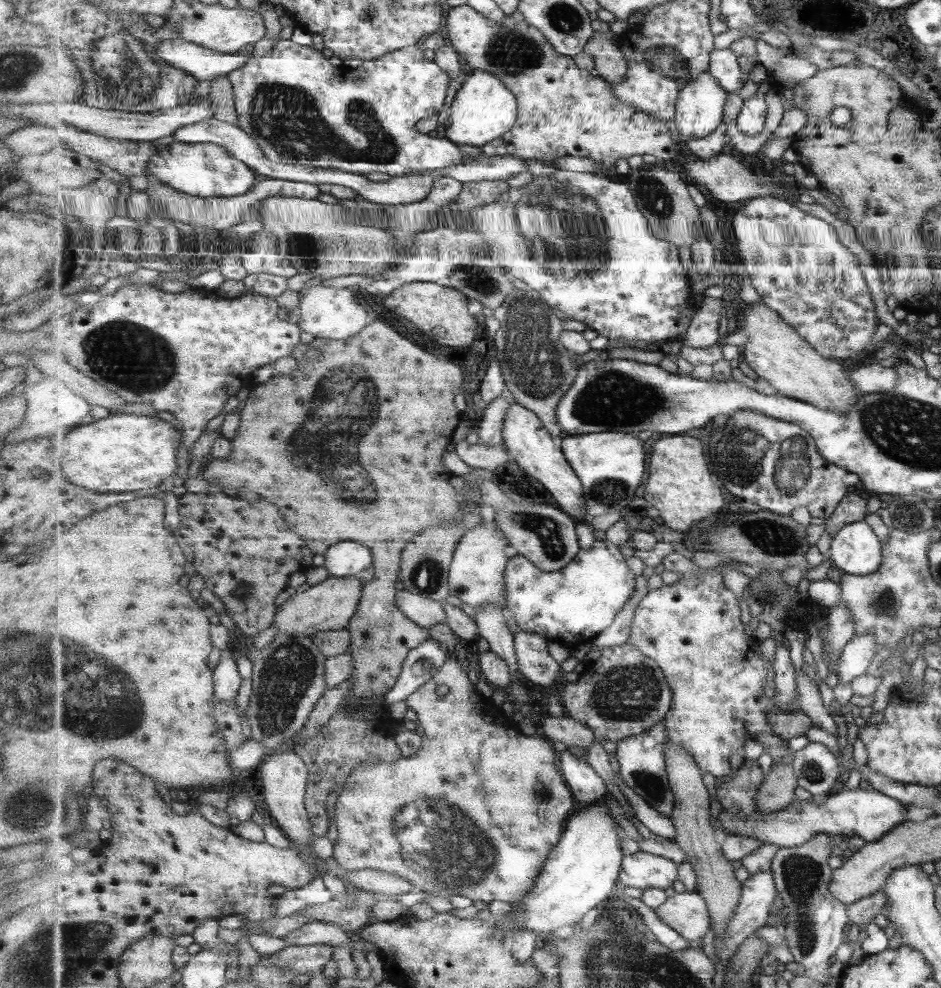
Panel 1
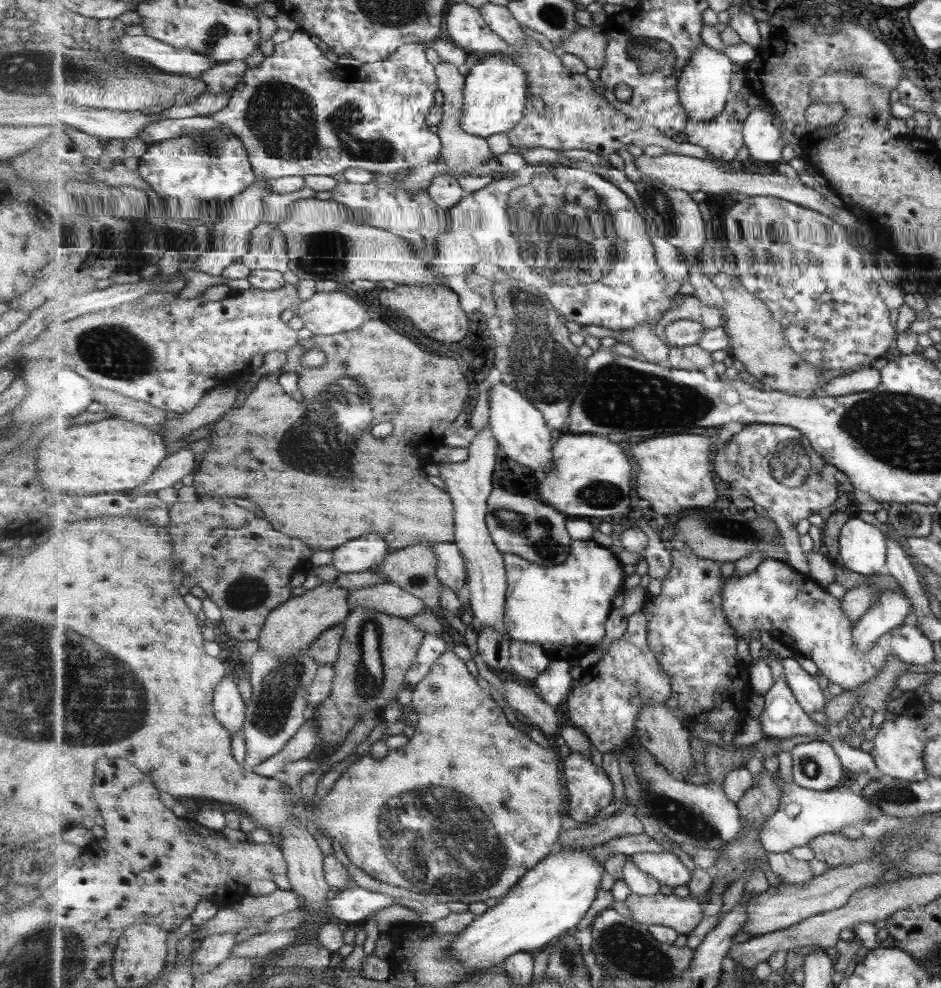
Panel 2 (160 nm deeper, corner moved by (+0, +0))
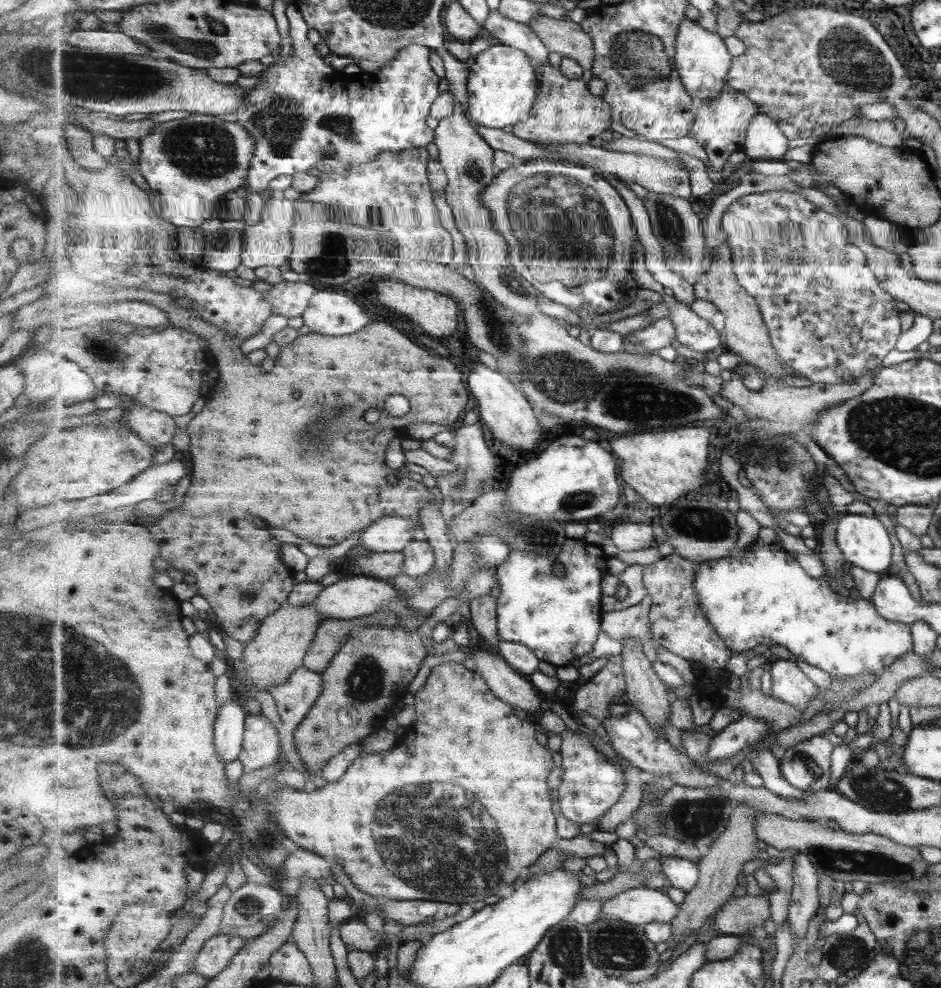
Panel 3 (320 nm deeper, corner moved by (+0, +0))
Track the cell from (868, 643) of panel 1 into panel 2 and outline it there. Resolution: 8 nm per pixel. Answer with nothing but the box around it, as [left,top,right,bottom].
[854,589,909,651]

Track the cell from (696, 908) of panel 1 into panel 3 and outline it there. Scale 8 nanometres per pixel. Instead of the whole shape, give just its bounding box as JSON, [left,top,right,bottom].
[601,887,680,925]

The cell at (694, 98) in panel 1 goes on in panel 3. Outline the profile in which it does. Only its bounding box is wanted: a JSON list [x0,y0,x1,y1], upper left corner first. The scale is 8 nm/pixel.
[676,17,733,104]

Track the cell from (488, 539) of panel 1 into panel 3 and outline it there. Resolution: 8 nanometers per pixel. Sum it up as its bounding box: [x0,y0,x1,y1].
[402,536,436,577]

